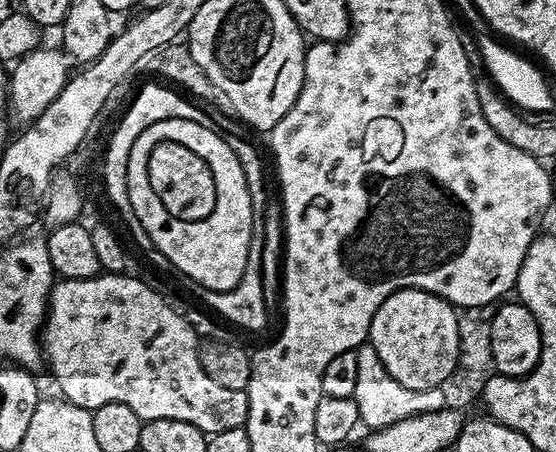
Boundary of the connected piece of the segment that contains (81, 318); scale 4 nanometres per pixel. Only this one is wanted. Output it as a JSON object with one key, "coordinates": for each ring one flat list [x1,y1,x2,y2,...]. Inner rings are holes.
{"coordinates":[[102,273,90,279,62,279,58,278,53,284,53,290,49,292,49,310,45,326,43,328,43,355,47,360,47,367,53,370,53,379,62,396,75,406,93,412,99,409,99,405,118,403,135,409,135,413,143,421,150,419,174,419,175,421,187,421,187,425,195,425,205,432,206,436,215,433,223,433,223,429,239,429,244,427,249,416,249,392,248,390,236,391,235,389,223,389,219,381,211,381,207,373,203,373,203,365,199,361,199,338,193,332,193,327,156,291,148,287,141,279,132,279,129,273]]}

